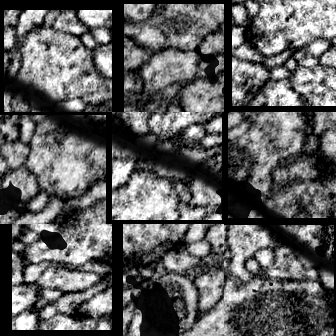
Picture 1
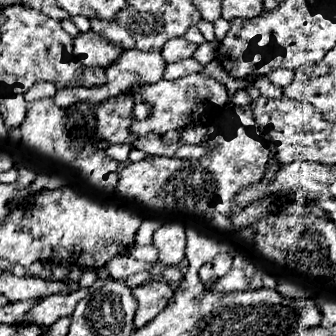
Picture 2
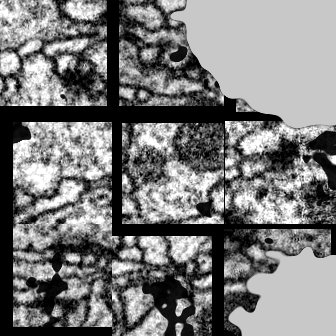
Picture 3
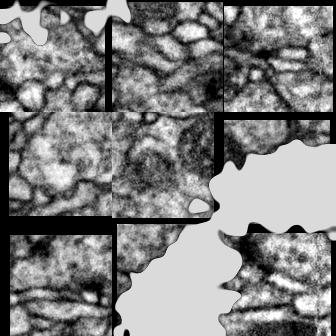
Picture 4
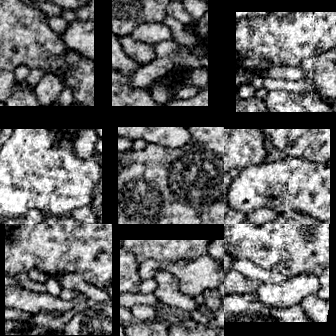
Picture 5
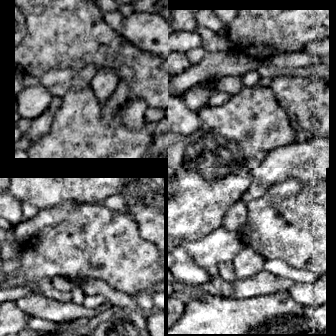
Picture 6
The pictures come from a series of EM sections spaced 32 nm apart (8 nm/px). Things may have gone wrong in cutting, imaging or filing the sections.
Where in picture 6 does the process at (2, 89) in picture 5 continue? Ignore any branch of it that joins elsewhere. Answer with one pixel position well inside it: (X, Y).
(59, 82)

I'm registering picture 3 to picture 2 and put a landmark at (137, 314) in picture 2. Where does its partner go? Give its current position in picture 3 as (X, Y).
(129, 311)

